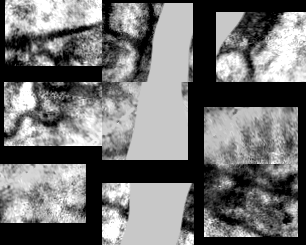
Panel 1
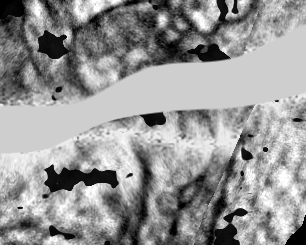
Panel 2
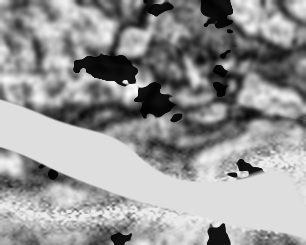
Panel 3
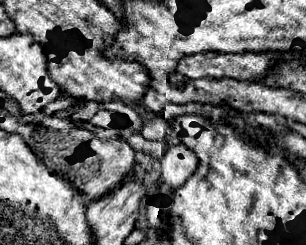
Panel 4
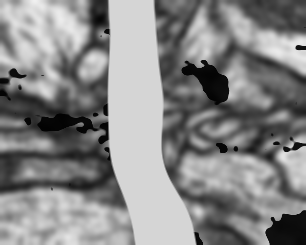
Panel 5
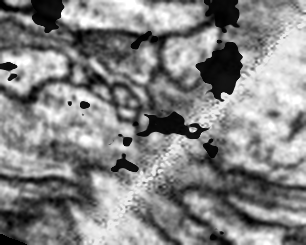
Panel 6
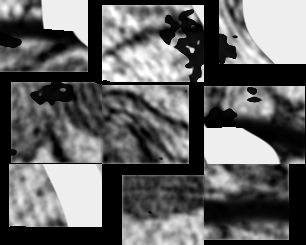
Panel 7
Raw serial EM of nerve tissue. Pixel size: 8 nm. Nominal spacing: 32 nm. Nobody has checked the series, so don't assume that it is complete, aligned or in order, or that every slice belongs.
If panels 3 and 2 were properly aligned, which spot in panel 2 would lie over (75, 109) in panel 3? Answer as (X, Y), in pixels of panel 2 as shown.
(109, 234)

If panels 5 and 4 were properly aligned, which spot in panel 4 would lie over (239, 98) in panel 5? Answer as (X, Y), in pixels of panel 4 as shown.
(109, 139)

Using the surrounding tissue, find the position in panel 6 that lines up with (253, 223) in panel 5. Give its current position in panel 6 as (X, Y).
(38, 158)

